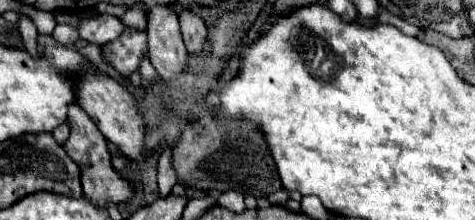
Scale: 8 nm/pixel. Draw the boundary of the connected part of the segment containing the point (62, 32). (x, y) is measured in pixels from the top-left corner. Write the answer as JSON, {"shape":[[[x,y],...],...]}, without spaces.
{"shape":[[[57,25],[53,31],[53,39],[59,41],[61,45],[73,45],[79,39],[77,27],[75,25]]]}

